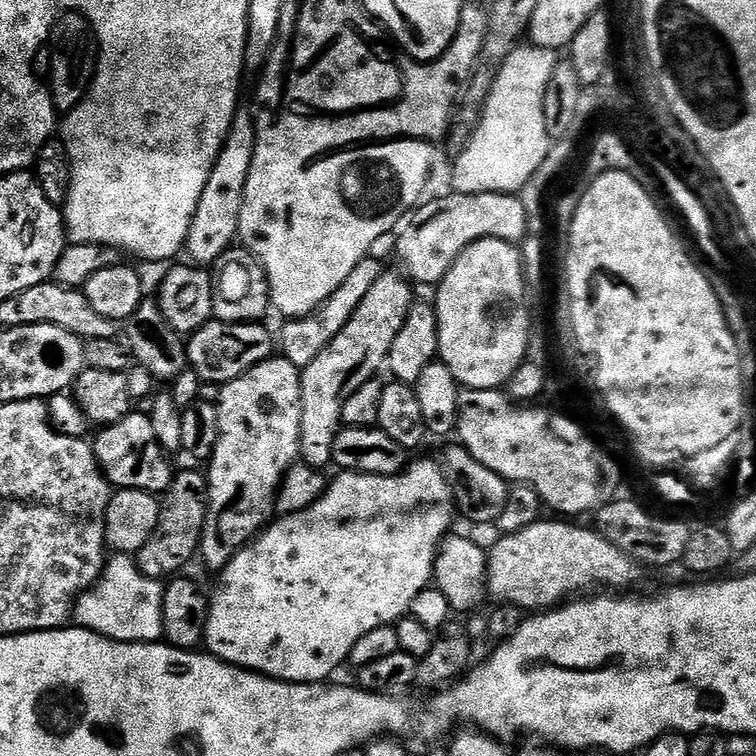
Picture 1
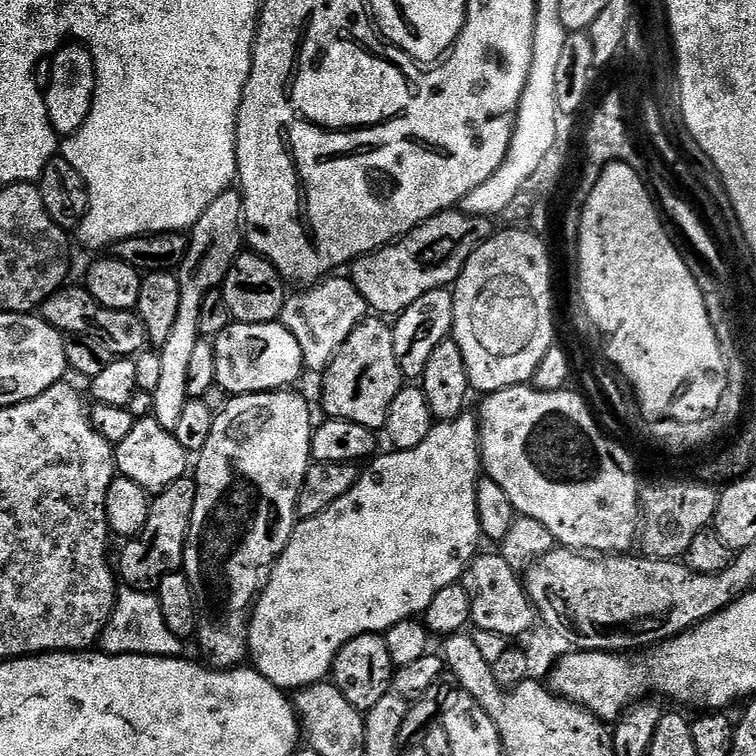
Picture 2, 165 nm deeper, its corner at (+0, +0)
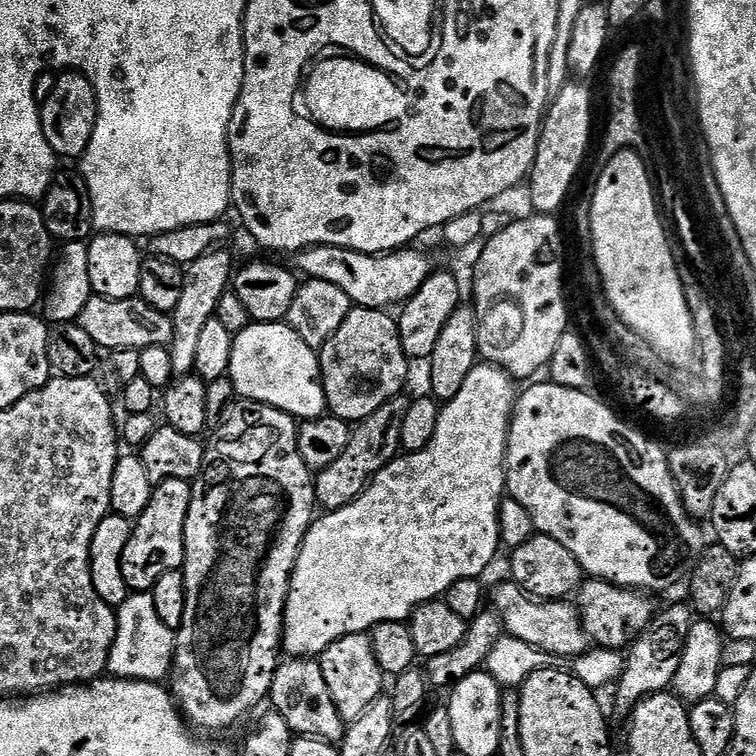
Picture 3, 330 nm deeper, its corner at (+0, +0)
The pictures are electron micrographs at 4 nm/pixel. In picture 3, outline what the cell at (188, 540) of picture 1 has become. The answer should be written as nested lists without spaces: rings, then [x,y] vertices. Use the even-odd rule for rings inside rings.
[[[170,478],[166,482],[155,485],[152,489],[152,497],[146,506],[146,510],[142,510],[142,514],[137,516],[130,534],[129,541],[126,542],[126,550],[122,550],[122,578],[126,578],[126,586],[132,592],[151,592],[154,582],[158,582],[158,578],[162,578],[162,574],[170,574],[171,572],[179,572],[184,566],[184,535],[186,534],[186,518],[190,510],[190,498],[192,497],[192,485],[189,481],[179,480],[178,478]]]

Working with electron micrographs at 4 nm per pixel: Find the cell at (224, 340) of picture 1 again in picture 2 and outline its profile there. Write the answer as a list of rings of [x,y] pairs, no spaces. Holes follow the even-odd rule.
[[[279,322],[271,324],[230,323],[214,338],[216,345],[216,382],[229,394],[278,392],[288,390],[306,369],[302,346],[294,334]]]

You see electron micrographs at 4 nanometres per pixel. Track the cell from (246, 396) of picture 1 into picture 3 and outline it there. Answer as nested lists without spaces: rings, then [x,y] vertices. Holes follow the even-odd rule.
[[[236,402],[233,403],[226,419],[220,426],[221,428],[213,434],[212,441],[207,441],[202,458],[202,470],[197,474],[195,480],[191,481],[192,497],[186,518],[184,566],[182,569],[186,582],[186,614],[182,618],[182,626],[176,632],[176,653],[172,659],[170,673],[170,691],[176,702],[176,707],[180,709],[185,721],[197,733],[224,732],[227,728],[234,727],[251,708],[258,707],[263,700],[265,703],[266,697],[271,693],[272,679],[276,673],[278,657],[282,652],[284,603],[288,597],[288,583],[296,565],[304,535],[308,533],[308,527],[312,525],[314,519],[312,511],[317,511],[318,508],[314,474],[306,466],[306,462],[302,462],[302,454],[298,454],[298,442],[296,441],[298,421],[296,417],[277,408],[272,408],[268,404]]]

